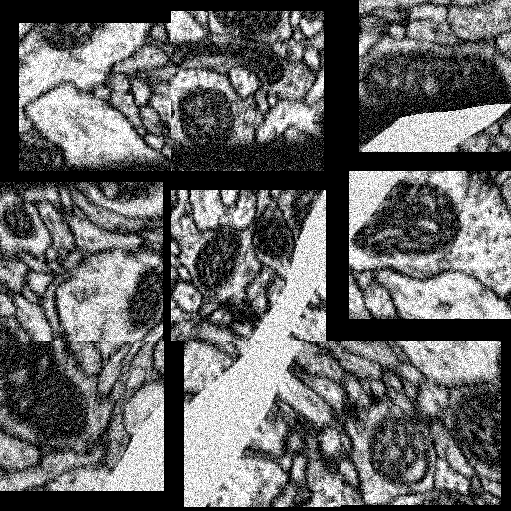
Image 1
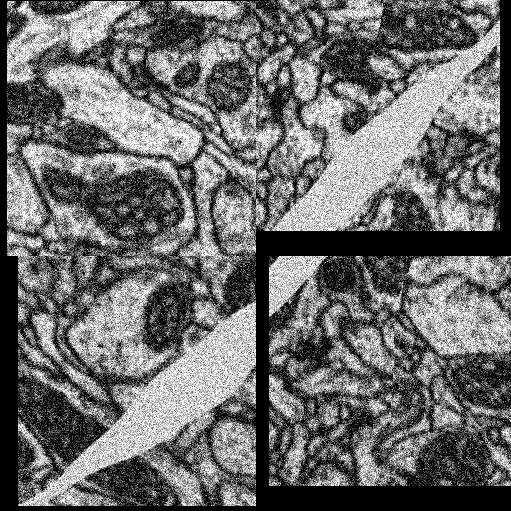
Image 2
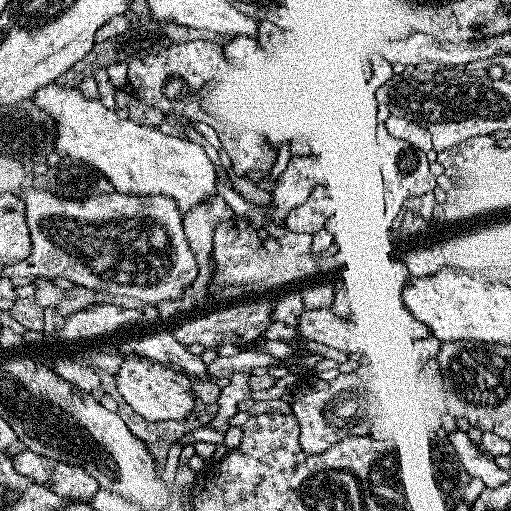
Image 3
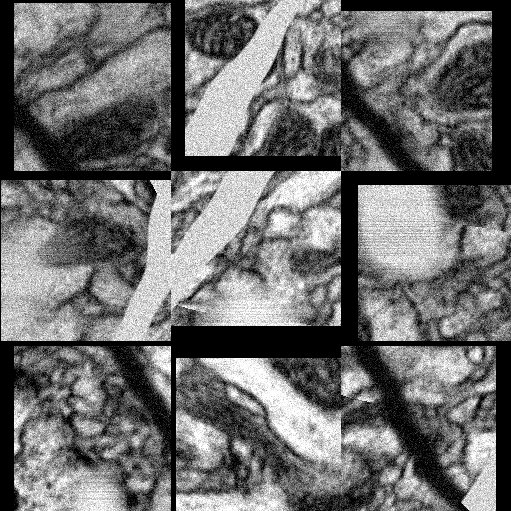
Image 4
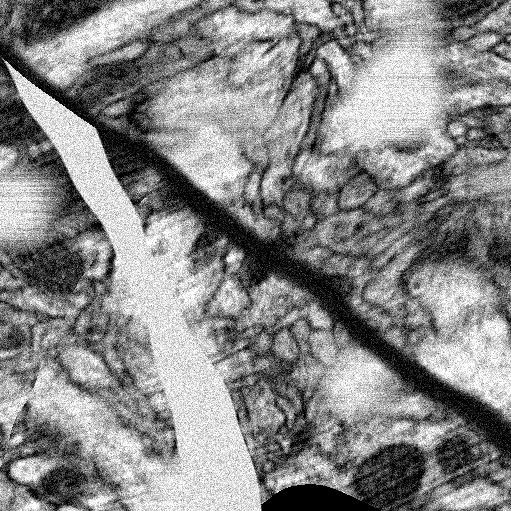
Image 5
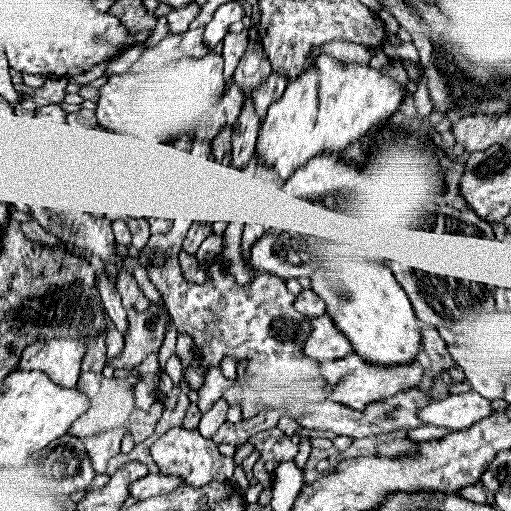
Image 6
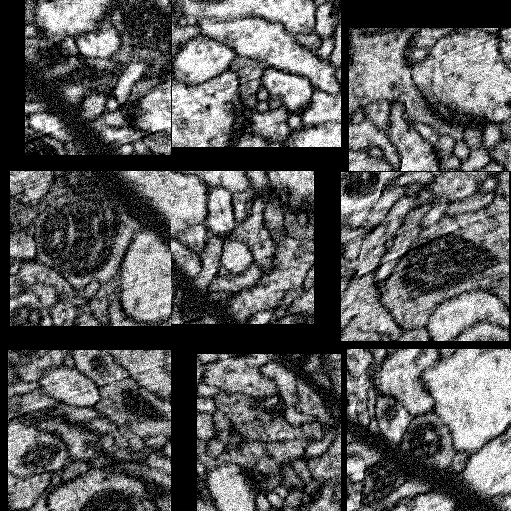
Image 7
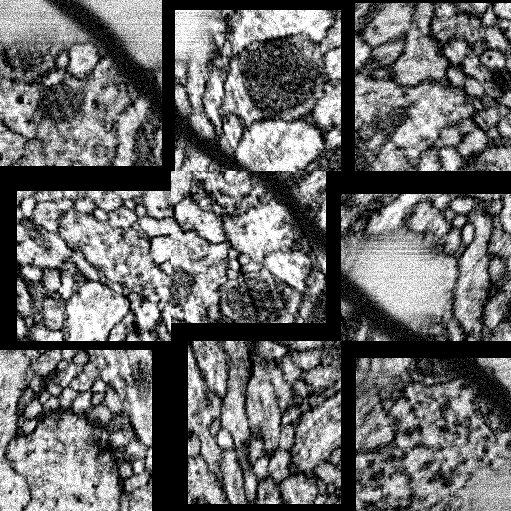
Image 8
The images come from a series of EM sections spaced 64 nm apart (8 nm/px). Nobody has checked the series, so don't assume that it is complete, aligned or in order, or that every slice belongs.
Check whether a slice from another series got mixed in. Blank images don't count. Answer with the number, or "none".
8

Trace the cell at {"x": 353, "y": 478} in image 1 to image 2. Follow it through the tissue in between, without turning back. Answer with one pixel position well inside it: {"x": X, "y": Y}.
{"x": 336, "y": 453}

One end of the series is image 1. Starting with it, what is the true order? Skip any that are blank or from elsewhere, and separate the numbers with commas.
1, 2, 3, 4, 5, 6, 7

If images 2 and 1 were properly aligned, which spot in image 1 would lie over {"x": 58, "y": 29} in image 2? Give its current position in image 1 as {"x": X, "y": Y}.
{"x": 59, "y": 69}

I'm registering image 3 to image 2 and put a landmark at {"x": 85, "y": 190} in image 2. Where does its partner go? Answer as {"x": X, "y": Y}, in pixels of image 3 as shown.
{"x": 78, "y": 230}

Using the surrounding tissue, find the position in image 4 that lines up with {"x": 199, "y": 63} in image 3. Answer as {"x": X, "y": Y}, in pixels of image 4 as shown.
{"x": 315, "y": 229}

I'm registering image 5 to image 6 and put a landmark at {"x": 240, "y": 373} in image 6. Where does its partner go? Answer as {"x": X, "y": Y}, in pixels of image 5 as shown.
{"x": 289, "y": 306}

